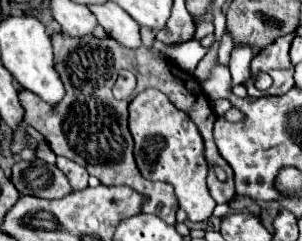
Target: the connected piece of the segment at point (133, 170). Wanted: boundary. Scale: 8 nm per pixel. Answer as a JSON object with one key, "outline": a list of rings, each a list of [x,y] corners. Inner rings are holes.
{"outline":[[[56,32],[56,34],[52,34],[52,44],[54,44],[54,68],[56,68],[56,72],[60,74],[60,80],[64,82],[64,88],[66,88],[66,94],[64,94],[64,98],[56,104],[56,106],[52,106],[48,112],[46,112],[46,102],[42,100],[42,98],[38,98],[34,92],[30,92],[30,90],[20,90],[20,104],[22,104],[22,108],[24,108],[24,122],[26,124],[30,124],[32,128],[36,128],[46,140],[48,140],[48,146],[52,148],[52,152],[56,154],[56,156],[64,156],[64,158],[68,158],[68,160],[74,160],[76,164],[80,164],[80,166],[84,166],[86,170],[88,170],[88,174],[90,176],[96,176],[104,186],[114,186],[114,184],[124,184],[124,186],[130,186],[132,190],[138,190],[138,194],[142,194],[142,196],[148,196],[148,202],[144,202],[144,206],[142,206],[142,212],[152,212],[152,214],[158,214],[166,224],[176,224],[176,200],[174,200],[174,188],[170,186],[170,184],[164,184],[164,182],[150,182],[150,180],[146,180],[146,178],[142,178],[142,174],[138,172],[138,168],[136,168],[136,162],[134,162],[134,156],[132,156],[132,148],[134,148],[134,142],[132,142],[132,136],[130,136],[130,130],[128,130],[128,104],[132,102],[132,98],[136,96],[136,94],[132,94],[128,100],[116,100],[114,96],[112,96],[112,86],[114,86],[114,82],[116,82],[116,76],[118,76],[118,72],[120,70],[130,70],[130,72],[134,72],[136,76],[138,76],[138,82],[140,82],[140,92],[144,90],[144,88],[156,88],[156,90],[160,90],[160,92],[164,92],[168,98],[170,98],[170,102],[178,108],[178,110],[182,110],[184,112],[184,108],[192,108],[192,110],[188,110],[188,116],[192,118],[192,122],[198,126],[198,130],[200,130],[200,134],[202,134],[202,138],[204,138],[204,151],[205,157],[209,163],[209,173],[207,177],[207,186],[210,194],[212,194],[212,198],[214,198],[214,202],[216,204],[224,204],[224,202],[230,202],[232,198],[234,198],[234,174],[232,174],[232,170],[230,170],[230,164],[218,154],[218,148],[216,148],[216,144],[214,144],[214,138],[212,138],[212,126],[214,126],[214,122],[216,120],[216,115],[212,112],[212,108],[210,108],[210,101],[206,98],[206,94],[202,92],[202,88],[200,88],[200,84],[198,84],[198,80],[192,76],[192,74],[188,74],[188,72],[180,72],[180,68],[172,62],[172,60],[162,60],[160,58],[160,54],[158,52],[154,52],[154,50],[148,50],[148,48],[144,48],[144,46],[140,46],[140,48],[136,48],[136,50],[130,50],[130,48],[124,48],[124,46],[120,46],[114,38],[96,38],[96,36],[82,36],[82,38],[74,38],[74,36],[68,36],[68,34],[64,34],[64,32]],[[102,82],[112,82],[112,86],[110,86],[110,90],[98,90],[98,88],[108,88],[108,86],[98,86],[98,84],[102,84]],[[214,164],[220,164],[224,170],[226,170],[226,174],[228,174],[228,180],[226,182],[220,182],[216,176],[214,176]]]}

